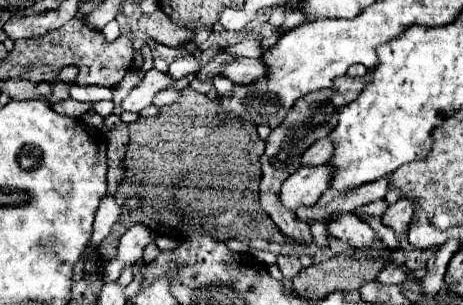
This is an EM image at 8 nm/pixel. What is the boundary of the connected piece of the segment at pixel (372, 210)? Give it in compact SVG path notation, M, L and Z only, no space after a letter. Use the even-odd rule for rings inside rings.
M380 199L380 201L374 201L374 203L370 203L370 205L360 207L360 209L356 211L356 215L358 215L360 219L368 219L368 217L382 217L386 209L388 209L388 203L386 203L384 199Z

